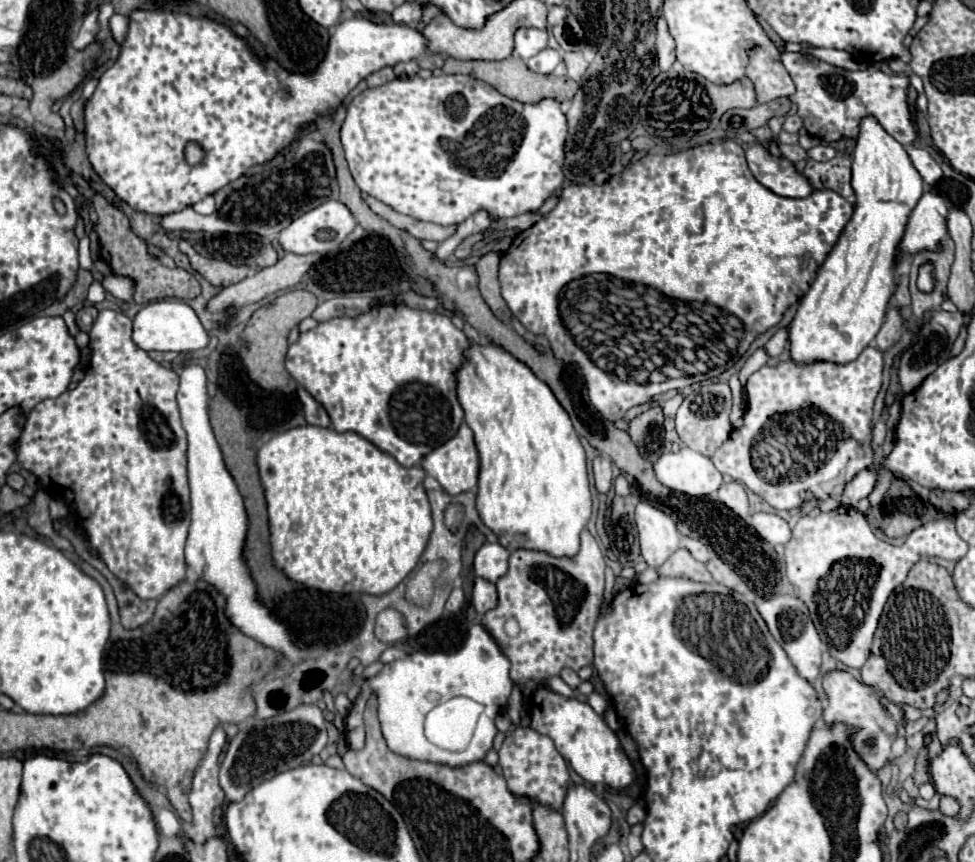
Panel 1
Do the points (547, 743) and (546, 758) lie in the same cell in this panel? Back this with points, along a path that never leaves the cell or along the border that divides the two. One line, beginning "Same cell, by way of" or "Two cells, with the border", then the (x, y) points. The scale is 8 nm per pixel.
Same cell, by way of (546, 751)

